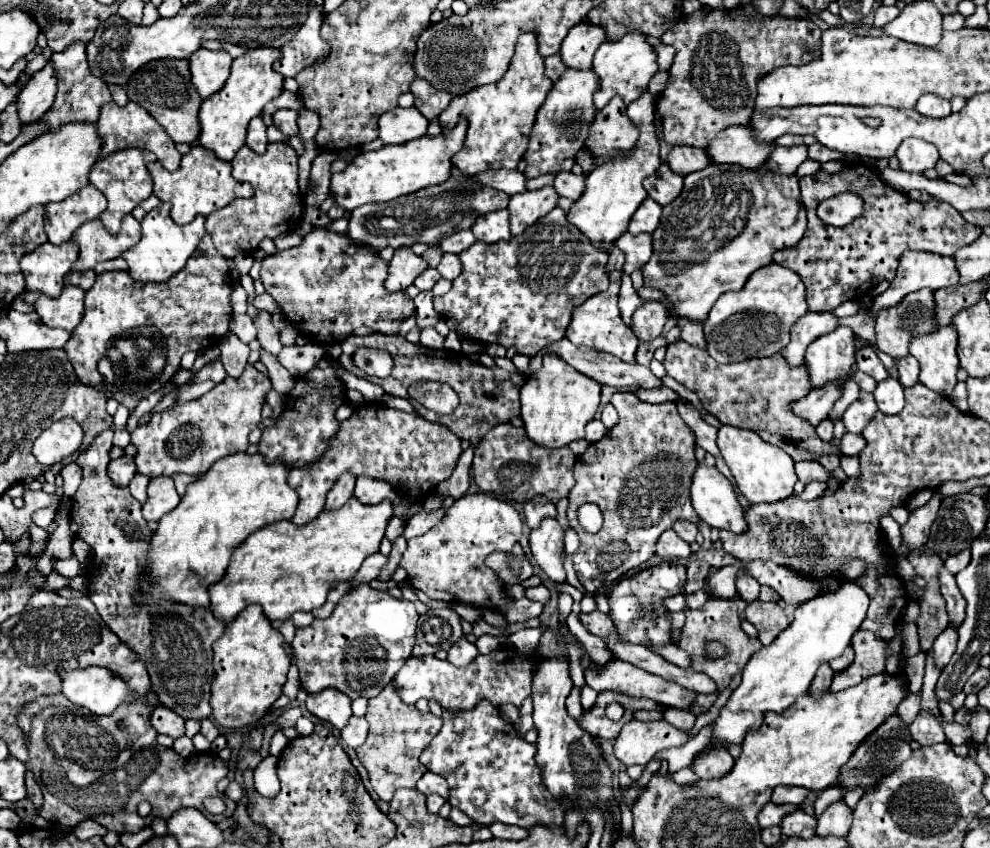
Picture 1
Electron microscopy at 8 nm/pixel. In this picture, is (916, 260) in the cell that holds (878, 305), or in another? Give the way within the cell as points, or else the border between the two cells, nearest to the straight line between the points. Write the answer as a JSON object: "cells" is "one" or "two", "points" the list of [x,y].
{"cells":"one","points":[[906,287]]}

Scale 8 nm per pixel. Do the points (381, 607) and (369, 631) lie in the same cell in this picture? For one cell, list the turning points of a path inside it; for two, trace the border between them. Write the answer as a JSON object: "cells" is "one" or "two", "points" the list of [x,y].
{"cells":"one","points":[[380,619]]}

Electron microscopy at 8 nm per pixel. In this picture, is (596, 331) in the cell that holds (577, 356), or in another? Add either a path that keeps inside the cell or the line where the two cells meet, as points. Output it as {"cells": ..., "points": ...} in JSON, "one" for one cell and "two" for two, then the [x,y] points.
{"cells":"two","points":[[565,337],[576,346],[595,348],[597,351],[618,357],[623,363],[628,363],[629,365],[637,364]]}

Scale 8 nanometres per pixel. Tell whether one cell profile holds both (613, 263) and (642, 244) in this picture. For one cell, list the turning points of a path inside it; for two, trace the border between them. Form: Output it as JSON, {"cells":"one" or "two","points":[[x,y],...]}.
{"cells":"two","points":[[615,244],[625,254],[625,264],[622,271]]}

